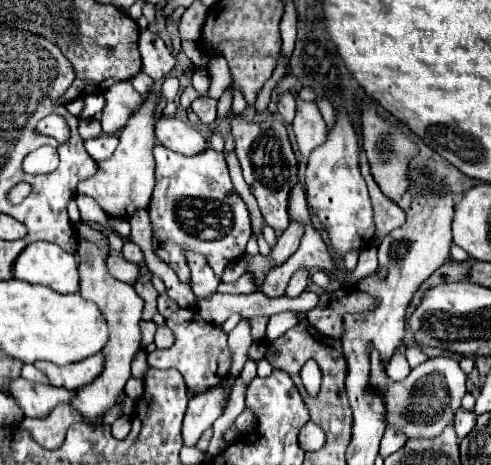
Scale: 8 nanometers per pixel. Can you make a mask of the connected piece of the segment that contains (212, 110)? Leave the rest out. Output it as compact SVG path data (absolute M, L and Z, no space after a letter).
M204 97L204 99L196 99L194 103L192 103L192 111L200 117L200 121L202 123L214 123L214 119L216 119L216 101L214 99L208 99L208 97Z

